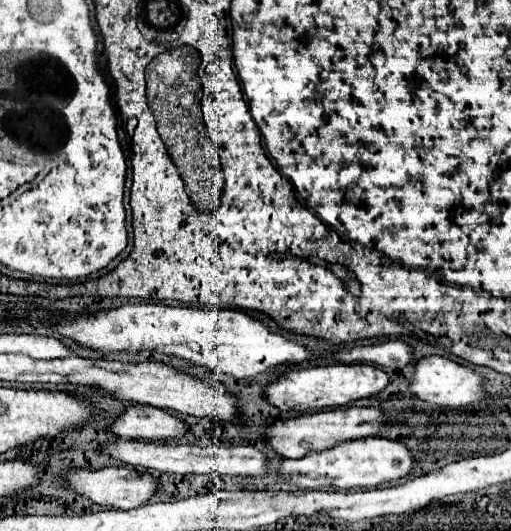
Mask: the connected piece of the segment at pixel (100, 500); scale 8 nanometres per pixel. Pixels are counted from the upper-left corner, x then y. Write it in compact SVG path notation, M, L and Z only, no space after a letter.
M111 466L101 470L75 470L73 474L69 474L67 480L73 492L79 492L91 498L95 504L119 508L119 510L131 510L147 504L155 496L155 492L159 492L159 486L161 486L161 478L155 478L149 472L137 472L135 468L125 468L125 466Z

